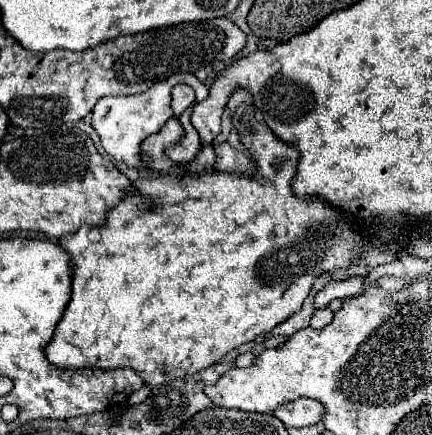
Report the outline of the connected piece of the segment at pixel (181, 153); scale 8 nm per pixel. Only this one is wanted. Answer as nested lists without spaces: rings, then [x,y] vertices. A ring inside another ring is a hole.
[[[187,107],[187,109],[183,111],[183,115],[179,117],[181,123],[183,123],[183,127],[185,127],[185,137],[183,137],[183,141],[177,143],[177,145],[173,145],[173,147],[169,147],[169,149],[165,149],[165,155],[167,155],[171,161],[187,163],[187,161],[193,161],[193,159],[197,157],[197,153],[199,153],[199,145],[201,145],[199,141],[201,141],[201,137],[199,137],[197,129],[195,129],[195,127],[191,125],[191,121],[189,121],[191,113],[193,113],[193,107]]]

